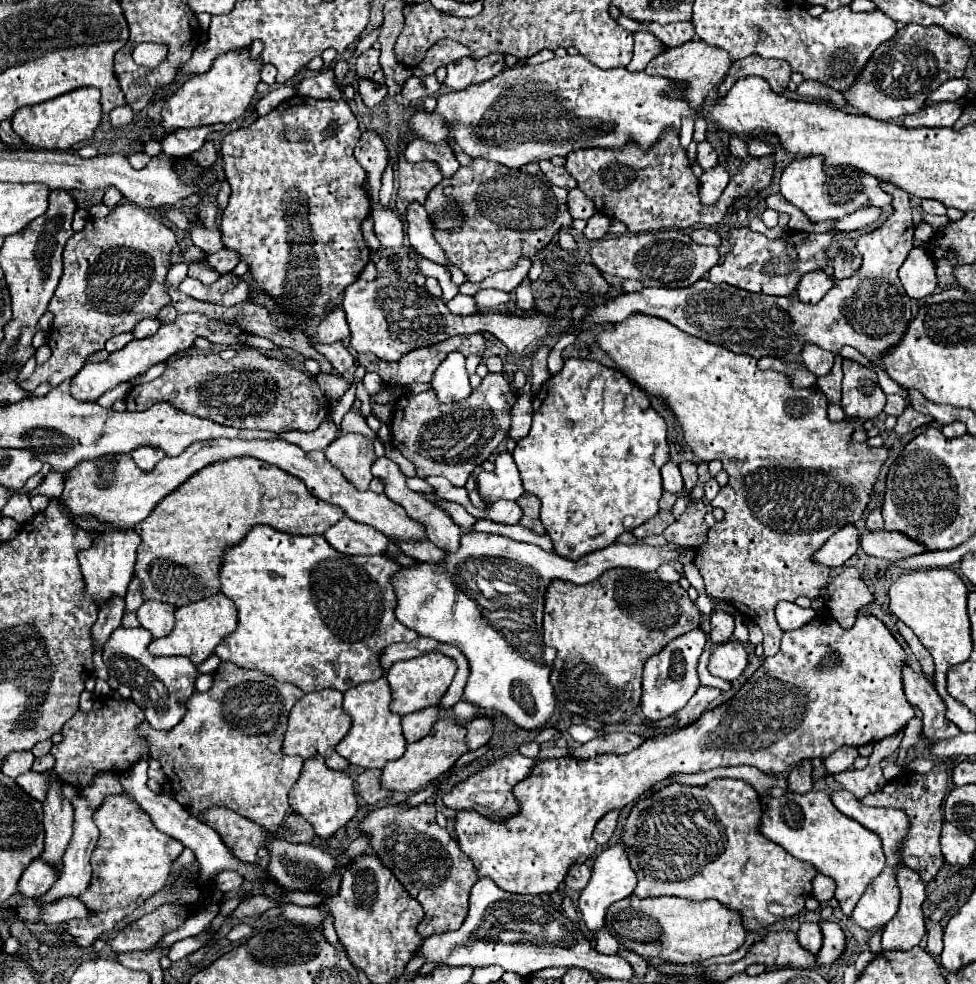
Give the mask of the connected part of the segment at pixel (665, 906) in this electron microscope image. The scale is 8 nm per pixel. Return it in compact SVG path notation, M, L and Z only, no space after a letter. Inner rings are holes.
M630 895L606 911L606 927L618 943L640 957L660 957L672 963L696 963L716 955L728 955L742 947L746 931L740 915L726 909L722 903L688 901L680 897L650 897L640 899Z

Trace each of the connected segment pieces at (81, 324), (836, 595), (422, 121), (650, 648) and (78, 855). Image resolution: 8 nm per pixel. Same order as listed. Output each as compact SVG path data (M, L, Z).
M120 203L104 219L88 219L86 229L74 233L64 247L64 275L60 277L58 289L48 305L48 311L52 311L54 315L54 323L48 335L52 357L44 365L36 365L34 373L26 381L22 381L20 387L34 391L44 381L48 381L52 387L58 387L62 381L78 375L88 357L96 351L102 351L110 337L132 331L136 323L146 317L154 319L158 311L170 303L170 297L164 291L164 283L170 269L170 251L174 245L174 231L150 211L134 207L132 203Z
M848 567L840 575L836 575L824 589L824 603L830 615L842 625L852 627L860 609L874 601L870 589L860 579L858 569Z
M582 55L554 57L540 65L522 65L512 71L500 71L490 81L470 85L468 89L454 91L438 97L438 107L434 113L418 111L410 121L412 133L424 137L424 141L438 143L448 141L448 125L452 127L458 145L470 155L486 161L496 161L506 167L522 167L532 161L552 159L554 155L568 155L574 149L584 147L604 147L622 149L628 139L634 139L642 149L652 147L666 125L680 129L682 117L694 117L690 105L682 99L672 99L666 95L672 83L666 77L652 77L642 73L630 73L626 69L598 69Z
M610 569L594 583L574 585L554 581L546 593L544 607L544 643L558 649L550 683L556 699L572 713L596 713L600 723L624 723L640 705L642 669L646 659L662 651L666 643L700 625L700 611L680 583L664 583L656 573L636 569Z
M76 795L72 799L72 805L74 805L74 835L70 839L70 845L66 849L66 855L62 859L62 875L58 877L58 881L54 883L54 887L48 890L40 897L41 901L50 902L64 895L72 895L72 897L78 897L82 895L82 891L88 889L88 883L90 883L90 855L96 847L96 841L98 841L98 827L94 823L94 809L90 809L88 801L82 797L82 795Z

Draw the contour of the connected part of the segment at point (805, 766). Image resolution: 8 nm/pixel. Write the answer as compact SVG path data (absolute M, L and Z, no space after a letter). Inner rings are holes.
M810 759L802 761L798 767L794 767L788 775L788 789L794 793L808 793L812 791L812 763Z

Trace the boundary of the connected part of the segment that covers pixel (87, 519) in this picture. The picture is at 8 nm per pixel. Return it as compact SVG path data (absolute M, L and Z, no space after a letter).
M92 515L74 517L74 523L82 527L84 531L96 531L98 537L94 537L94 543L90 549L78 553L80 569L86 583L86 593L92 595L98 603L106 603L112 595L126 595L128 583L134 575L134 563L136 563L136 549L140 545L140 537L134 529L120 531L120 527L106 527L106 523L98 523Z

